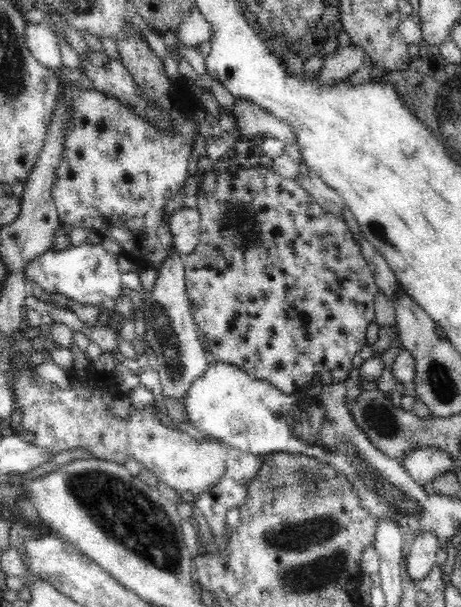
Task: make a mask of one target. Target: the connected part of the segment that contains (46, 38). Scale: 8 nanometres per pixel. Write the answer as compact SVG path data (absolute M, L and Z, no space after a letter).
M46 22L25 25L26 46L43 66L56 70L62 67L61 48L56 34Z

